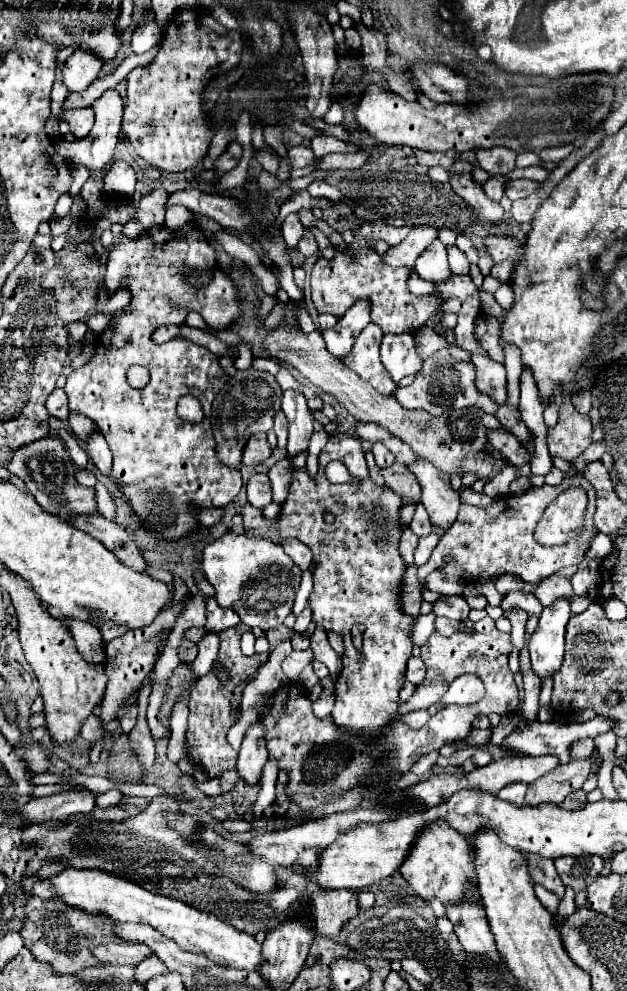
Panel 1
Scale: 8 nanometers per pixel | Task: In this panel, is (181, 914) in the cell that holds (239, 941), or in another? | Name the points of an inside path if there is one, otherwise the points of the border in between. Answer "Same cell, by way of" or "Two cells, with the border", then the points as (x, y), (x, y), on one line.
Same cell, by way of (208, 928)

